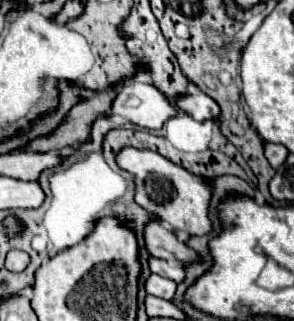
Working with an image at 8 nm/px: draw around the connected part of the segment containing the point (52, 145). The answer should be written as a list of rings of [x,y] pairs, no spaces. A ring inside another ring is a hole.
[[[94,92],[90,96],[84,96],[84,100],[80,104],[76,104],[66,122],[48,138],[38,138],[32,140],[26,150],[32,152],[50,152],[50,150],[68,150],[74,148],[76,144],[84,144],[90,142],[90,130],[92,124],[98,116],[104,116],[110,112],[114,102],[114,92]]]

